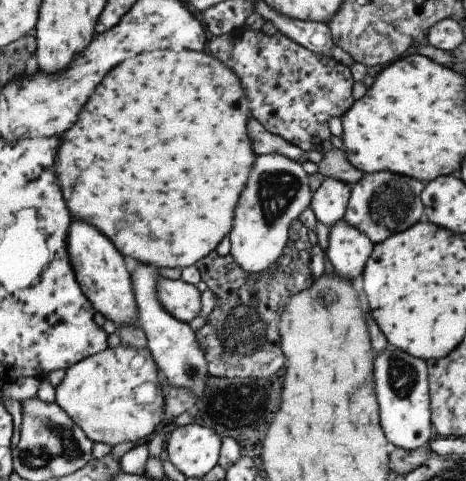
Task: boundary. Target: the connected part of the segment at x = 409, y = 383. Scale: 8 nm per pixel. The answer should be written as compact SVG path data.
M387 345L373 361L373 384L379 407L380 427L394 448L421 448L435 435L429 412L429 387L425 360L415 358L398 348Z

